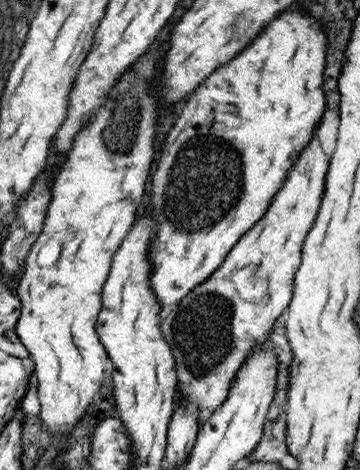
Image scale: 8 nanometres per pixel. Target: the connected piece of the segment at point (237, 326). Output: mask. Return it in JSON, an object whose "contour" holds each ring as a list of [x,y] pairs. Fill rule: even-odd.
{"contour":[[[318,127],[315,128],[307,147],[303,148],[294,161],[295,165],[290,167],[280,190],[270,201],[262,218],[254,224],[254,228],[241,236],[222,261],[220,268],[215,270],[208,280],[190,291],[161,323],[162,334],[170,345],[176,361],[178,394],[175,402],[178,404],[182,399],[187,403],[191,402],[192,411],[199,414],[199,426],[226,400],[237,370],[243,366],[249,354],[268,344],[274,320],[290,304],[296,271],[301,263],[302,247],[316,220],[329,167],[329,161],[324,155],[316,132]]]}

